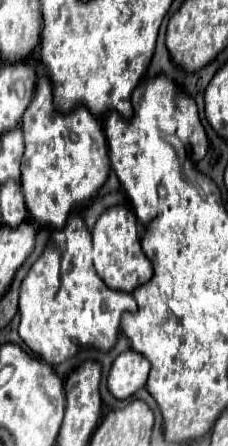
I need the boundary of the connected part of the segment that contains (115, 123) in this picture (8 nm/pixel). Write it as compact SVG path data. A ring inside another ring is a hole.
M157 75L149 83L139 83L137 85L137 97L131 97L131 102L134 108L133 117L131 119L123 119L121 115L117 115L113 111L109 115L109 119L107 119L107 123L105 123L105 137L107 137L107 145L109 145L111 167L117 173L117 177L119 177L121 185L125 187L127 195L131 197L131 203L135 207L137 219L143 225L147 225L157 215L157 185L159 185L159 181L163 181L163 179L165 181L173 181L173 169L181 169L181 163L179 163L179 159L175 155L175 149L169 143L169 139L177 137L183 143L187 143L191 147L191 161L193 163L201 161L207 155L209 141L207 141L205 129L203 129L203 125L199 121L199 113L197 113L195 101L189 95L185 95L181 89L177 89L169 77Z

